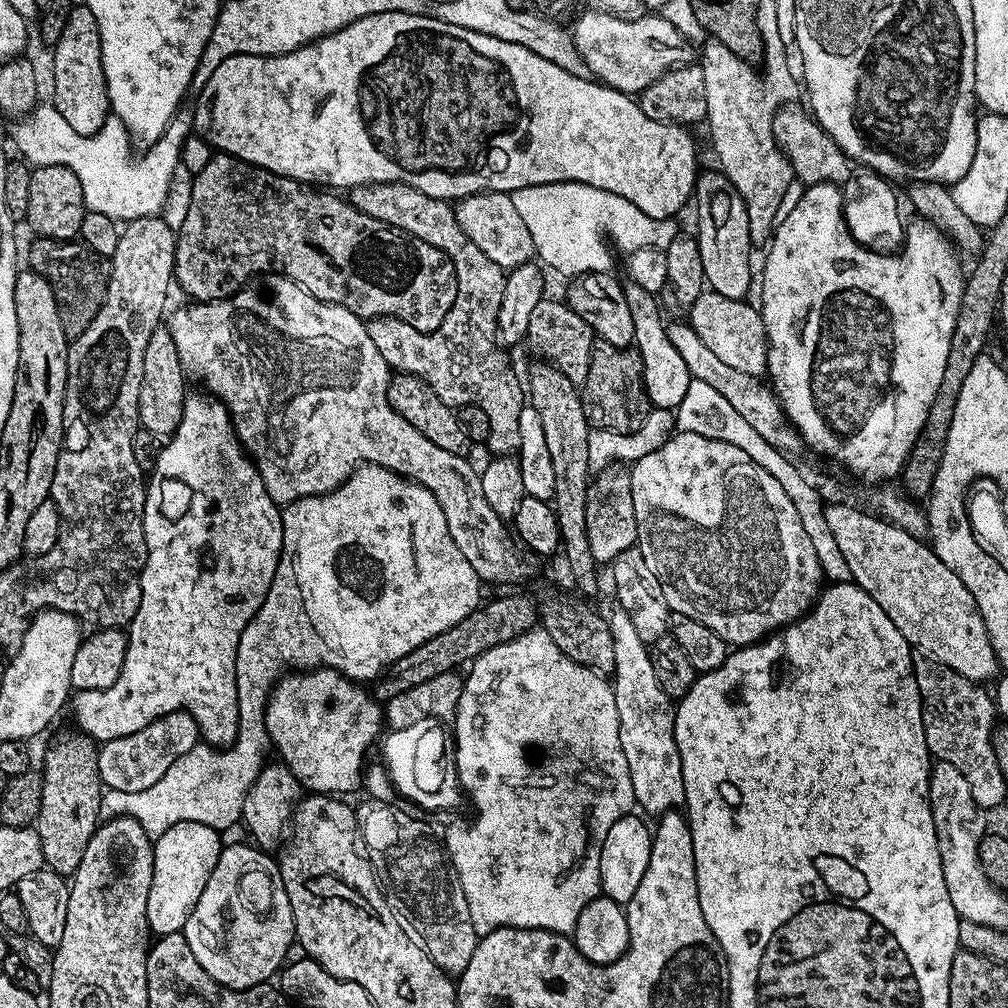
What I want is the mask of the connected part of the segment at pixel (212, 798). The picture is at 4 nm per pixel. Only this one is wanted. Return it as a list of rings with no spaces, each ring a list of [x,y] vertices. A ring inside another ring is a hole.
[[[361,464],[349,476],[348,481],[339,484],[333,492],[296,500],[283,509],[282,515],[284,518],[284,537],[282,538],[280,561],[276,567],[272,585],[262,602],[262,606],[242,630],[238,650],[236,651],[238,734],[235,742],[221,747],[219,750],[213,750],[203,742],[197,743],[196,747],[191,748],[186,754],[182,754],[182,758],[178,758],[178,762],[174,762],[174,766],[170,766],[170,770],[166,770],[166,774],[162,774],[162,778],[158,778],[158,782],[154,782],[154,786],[150,786],[146,790],[138,790],[137,792],[105,791],[100,797],[101,817],[132,816],[140,823],[142,830],[152,838],[161,836],[167,828],[183,820],[186,822],[202,822],[206,826],[217,830],[225,830],[224,828],[230,827],[231,824],[239,825],[241,823],[243,799],[246,798],[247,791],[250,790],[266,765],[264,755],[270,752],[270,741],[266,730],[266,722],[264,721],[264,707],[268,704],[268,693],[272,691],[281,673],[285,670],[311,670],[323,666],[333,668],[335,672],[342,673],[350,680],[357,682],[373,681],[398,659],[410,654],[411,650],[416,650],[423,642],[444,633],[450,626],[454,626],[462,618],[468,617],[470,613],[478,609],[481,603],[480,587],[482,587],[482,584],[479,576],[474,573],[474,568],[463,557],[457,544],[450,537],[449,526],[446,524],[446,514],[442,514],[442,506],[438,506],[438,498],[429,488],[423,488],[414,480],[406,480],[397,472],[389,470],[389,468],[383,468],[377,464]]]

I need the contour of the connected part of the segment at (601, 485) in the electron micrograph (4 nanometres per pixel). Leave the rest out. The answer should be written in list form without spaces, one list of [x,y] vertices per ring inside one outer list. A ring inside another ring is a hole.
[[[611,463],[589,483],[586,498],[586,538],[590,538],[590,550],[598,562],[614,561],[618,554],[637,543],[632,473],[627,467]]]

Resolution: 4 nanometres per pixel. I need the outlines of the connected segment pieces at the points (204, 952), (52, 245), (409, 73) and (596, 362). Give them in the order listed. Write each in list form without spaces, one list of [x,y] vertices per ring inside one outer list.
[[[248,844],[221,847],[206,890],[183,930],[202,970],[223,988],[249,988],[271,981],[289,959],[288,947],[296,934],[279,863],[267,851]]]
[[[33,239],[28,252],[31,271],[37,272],[54,290],[58,310],[62,318],[62,330],[70,338],[80,336],[94,322],[98,310],[104,304],[108,289],[108,273],[105,261],[90,251],[83,242],[66,240]]]
[[[419,11],[374,14],[355,20],[328,36],[321,36],[319,40],[311,41],[302,48],[283,52],[280,56],[237,54],[228,60],[219,61],[215,70],[203,81],[204,89],[201,90],[200,101],[196,104],[195,131],[202,134],[213,149],[234,156],[253,168],[264,168],[276,176],[287,176],[288,179],[299,180],[302,184],[327,186],[332,190],[355,190],[361,184],[405,184],[414,186],[414,190],[422,190],[422,194],[435,200],[448,200],[451,192],[456,198],[465,194],[479,194],[485,190],[511,194],[519,188],[527,188],[530,184],[577,180],[583,184],[598,186],[602,190],[610,190],[634,202],[634,206],[638,206],[642,214],[655,220],[667,220],[677,215],[675,212],[684,204],[683,192],[687,188],[689,191],[690,182],[695,181],[698,175],[696,144],[692,141],[692,136],[688,133],[691,131],[687,127],[679,123],[651,120],[629,93],[609,88],[592,78],[583,80],[576,76],[580,74],[573,74],[569,69],[543,60],[521,44],[466,30],[450,22],[442,22],[435,14],[420,15]]]
[[[597,343],[592,350],[588,377],[580,388],[580,401],[593,429],[609,428],[618,432],[638,430],[650,409],[639,352],[632,348],[615,348],[612,344]]]

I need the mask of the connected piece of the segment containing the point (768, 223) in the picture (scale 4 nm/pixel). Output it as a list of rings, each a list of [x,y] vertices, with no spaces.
[[[708,36],[701,45],[702,61],[700,67],[703,70],[704,89],[706,90],[706,124],[710,126],[710,136],[714,152],[720,162],[719,167],[729,181],[738,189],[744,198],[748,210],[748,225],[750,226],[750,238],[753,249],[765,249],[771,243],[774,234],[773,228],[777,223],[779,214],[783,209],[782,202],[788,190],[790,177],[795,177],[796,171],[789,165],[784,154],[776,147],[776,140],[773,138],[773,118],[777,110],[786,103],[793,103],[801,95],[799,81],[790,72],[788,65],[784,64],[783,57],[775,57],[770,70],[761,78],[759,83],[741,84],[742,76],[732,67],[735,56],[728,46]]]

